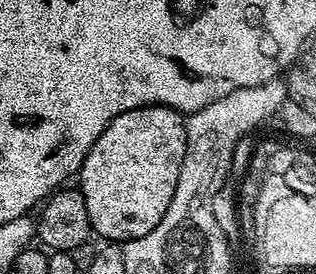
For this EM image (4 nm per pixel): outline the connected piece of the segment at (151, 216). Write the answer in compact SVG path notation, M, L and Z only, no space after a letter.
M153 104L147 108L137 108L131 112L120 114L96 138L92 150L88 150L88 158L84 158L80 173L80 190L84 194L84 202L88 206L88 218L91 229L98 232L106 242L125 242L144 238L152 230L156 230L156 222L164 218L168 206L176 194L176 182L182 176L184 154L186 153L186 120L183 113L175 108L165 108Z

